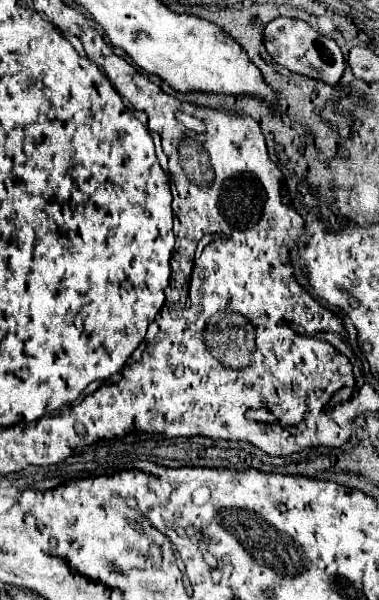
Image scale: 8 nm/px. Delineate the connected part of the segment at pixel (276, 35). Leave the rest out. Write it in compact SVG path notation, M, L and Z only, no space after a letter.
M278 17L274 21L270 21L264 29L264 45L268 49L268 53L272 55L272 59L276 63L280 63L282 67L324 81L336 89L342 89L340 79L344 75L346 69L346 61L344 55L340 51L340 47L336 45L334 39L320 35L316 29L312 29L306 21L302 19L290 19L290 17Z

